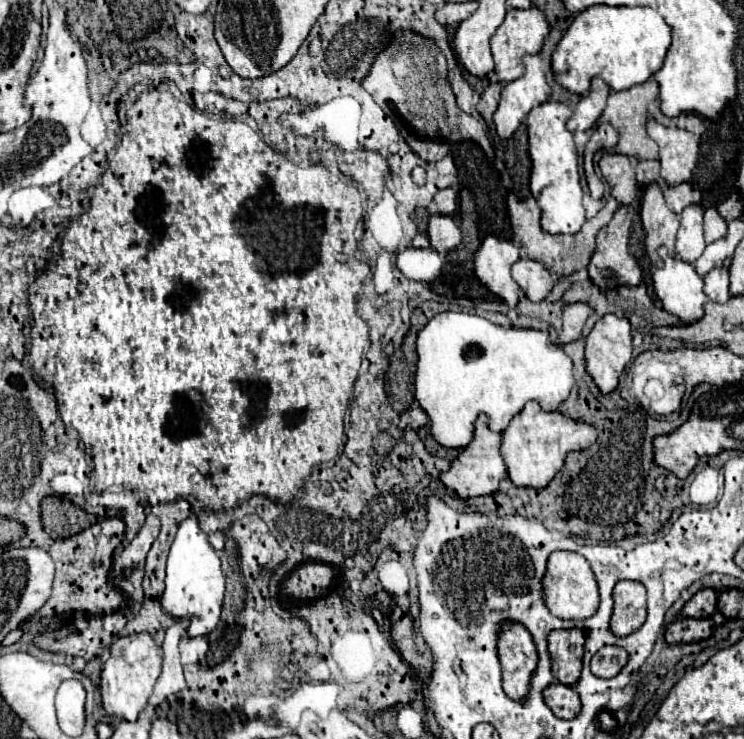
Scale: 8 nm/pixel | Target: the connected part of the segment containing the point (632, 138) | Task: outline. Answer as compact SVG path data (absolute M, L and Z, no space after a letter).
M649 78L643 84L631 86L627 90L621 92L611 92L607 98L607 108L603 112L603 118L599 118L599 122L607 122L611 124L617 134L619 134L619 142L613 148L613 152L617 154L627 154L627 156L635 156L639 160L657 160L659 158L659 148L657 144L647 136L645 132L645 122L647 122L647 104L651 100L657 98L657 82L653 78Z

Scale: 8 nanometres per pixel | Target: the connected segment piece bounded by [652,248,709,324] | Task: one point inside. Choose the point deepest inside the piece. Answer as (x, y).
(680, 289)

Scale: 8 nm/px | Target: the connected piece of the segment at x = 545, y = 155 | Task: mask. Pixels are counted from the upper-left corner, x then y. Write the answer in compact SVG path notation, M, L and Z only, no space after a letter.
M547 100L527 114L529 156L531 156L531 194L541 208L541 228L549 234L575 234L577 230L581 230L585 222L585 210L581 202L583 190L579 184L579 170L577 170L577 148L573 142L573 134L565 128L571 114L573 112L569 106L555 100Z

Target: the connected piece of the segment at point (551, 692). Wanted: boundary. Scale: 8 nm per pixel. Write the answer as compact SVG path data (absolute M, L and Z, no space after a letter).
M559 682L549 684L543 690L543 700L557 718L569 720L569 718L575 718L581 710L579 694L571 686L565 686L565 684L559 684Z

